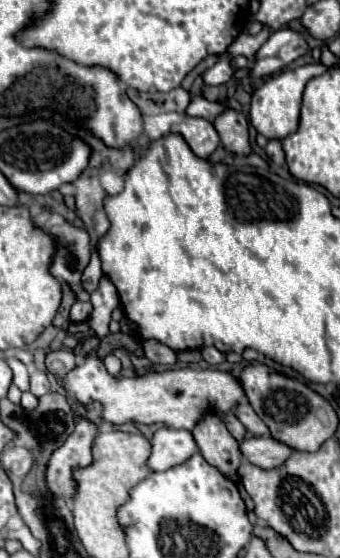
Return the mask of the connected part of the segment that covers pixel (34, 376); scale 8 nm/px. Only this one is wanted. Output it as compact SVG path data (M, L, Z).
M33 371L31 375L29 375L29 383L31 383L31 393L35 395L35 397L41 397L41 395L45 395L45 393L49 393L49 379L47 379L47 375L43 373L43 371Z

